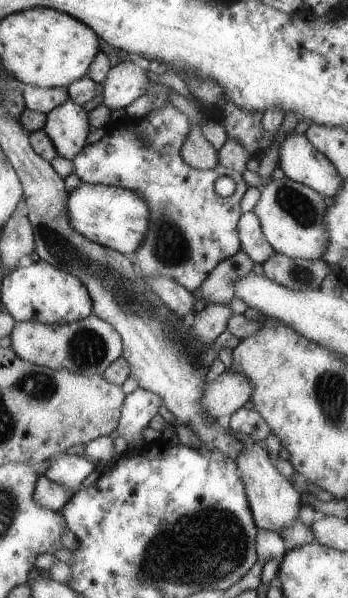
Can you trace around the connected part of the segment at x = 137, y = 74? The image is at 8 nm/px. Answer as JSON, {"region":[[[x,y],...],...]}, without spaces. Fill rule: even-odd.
{"region":[[[130,60],[118,63],[102,84],[102,103],[110,110],[125,109],[146,92],[149,84],[145,70],[139,65]]]}

